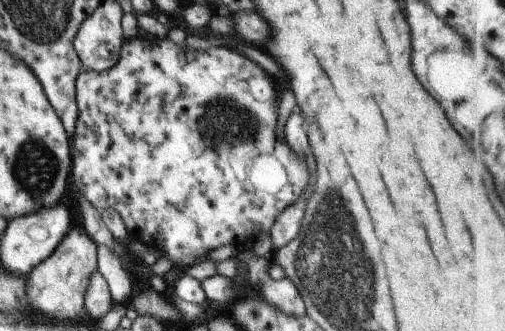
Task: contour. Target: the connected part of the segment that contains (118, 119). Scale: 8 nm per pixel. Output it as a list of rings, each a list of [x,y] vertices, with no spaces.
[[[168,37],[123,38],[120,54],[111,69],[95,73],[81,70],[75,80],[75,103],[77,117],[71,132],[69,151],[71,154],[70,181],[90,205],[100,212],[106,207],[113,208],[120,215],[127,236],[141,245],[154,247],[161,255],[166,256],[173,267],[163,276],[165,290],[161,293],[164,300],[169,301],[173,292],[173,284],[184,274],[184,268],[192,265],[196,258],[207,252],[233,244],[250,245],[261,232],[272,226],[274,219],[286,208],[295,203],[303,194],[309,176],[304,156],[298,156],[284,139],[276,139],[276,90],[270,76],[264,74],[254,62],[242,53],[225,47],[212,45],[206,50],[195,50],[188,47],[185,41],[175,44]]]

